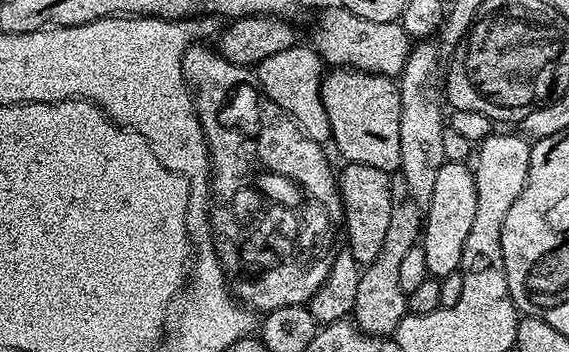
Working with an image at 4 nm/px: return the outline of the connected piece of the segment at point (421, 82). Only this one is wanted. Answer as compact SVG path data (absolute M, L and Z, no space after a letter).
M418 41L410 49L407 64L399 76L399 89L401 92L401 123L399 124L399 160L401 161L401 169L399 173L403 176L403 180L407 180L407 188L411 192L411 196L422 208L428 207L431 192L435 188L435 180L439 177L439 168L443 168L443 164L447 161L447 154L445 154L445 130L447 134L447 126L443 121L443 114L441 118L441 106L437 103L437 94L435 91L429 90L429 84L437 74L437 61L441 62L442 58L436 41Z

